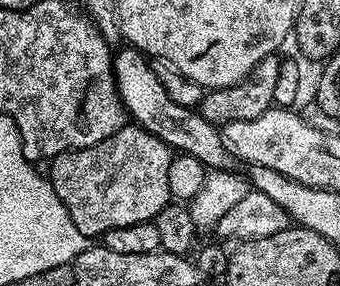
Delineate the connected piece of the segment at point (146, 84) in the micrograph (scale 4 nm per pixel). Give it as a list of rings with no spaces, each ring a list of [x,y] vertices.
[[[130,45],[124,48],[124,51],[114,52],[113,66],[115,88],[119,91],[119,99],[123,102],[128,116],[138,126],[161,137],[161,141],[168,143],[176,152],[197,157],[197,161],[201,161],[204,167],[215,171],[232,170],[236,166],[237,159],[225,146],[220,128],[210,123],[205,116],[199,114],[198,110],[185,105],[177,105],[158,80],[151,68],[148,56]]]

